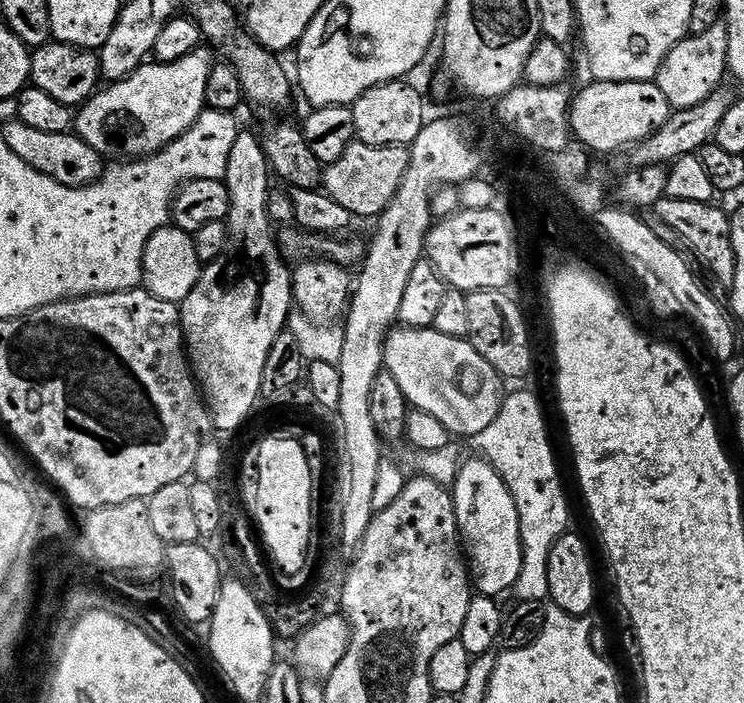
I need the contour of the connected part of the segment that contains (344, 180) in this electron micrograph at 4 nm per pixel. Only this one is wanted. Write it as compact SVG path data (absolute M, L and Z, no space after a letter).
M350 142L339 160L331 161L323 169L323 187L328 187L331 202L344 206L353 217L379 217L391 205L407 172L409 149L404 146L375 148Z

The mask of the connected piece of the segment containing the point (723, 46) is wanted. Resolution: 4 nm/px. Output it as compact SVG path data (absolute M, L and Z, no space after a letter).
M727 23L712 24L705 32L689 35L669 52L656 75L655 83L662 90L669 109L690 110L711 96L717 95L720 83L728 72L728 26Z

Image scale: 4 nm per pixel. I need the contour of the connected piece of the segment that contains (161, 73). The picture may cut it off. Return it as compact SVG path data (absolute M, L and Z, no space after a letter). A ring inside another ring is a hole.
M207 47L195 48L178 63L146 62L128 77L109 85L108 89L97 91L76 116L77 123L84 128L84 139L91 142L100 135L102 152L118 150L132 158L158 154L170 142L176 141L207 109L209 78L216 63L213 49ZM100 124L104 124L101 131Z

